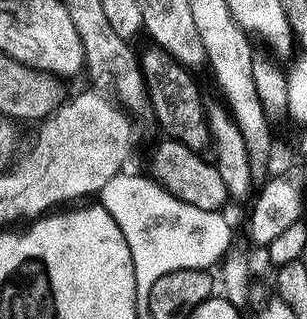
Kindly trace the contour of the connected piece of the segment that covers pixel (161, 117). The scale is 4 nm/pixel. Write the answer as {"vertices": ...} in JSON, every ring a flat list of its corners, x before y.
{"vertices":[[152,45,149,46,149,51,142,55,142,68,144,71,144,78,146,80,146,87,150,94,150,107,156,110,156,119,160,122,160,127,165,131,169,140,176,140,177,143,185,146,197,153,207,153,213,150,214,144,212,141,212,129,208,126,208,107,204,99,200,96,200,87,196,84,196,79,189,68,184,67,178,60,160,47]]}

